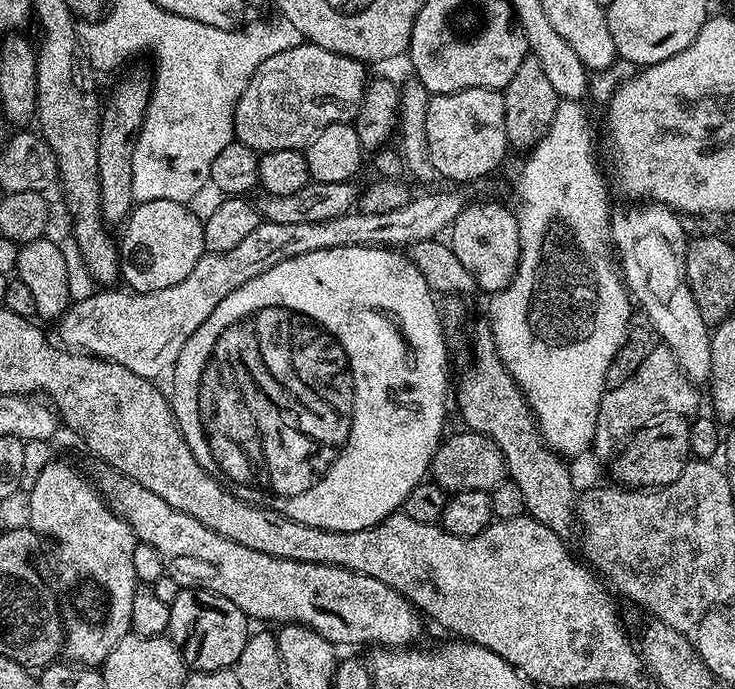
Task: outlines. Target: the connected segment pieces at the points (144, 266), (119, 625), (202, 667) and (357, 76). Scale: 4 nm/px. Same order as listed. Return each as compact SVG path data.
M142 201L128 213L123 225L124 237L119 237L120 274L125 284L133 292L157 292L166 290L166 286L174 286L194 270L204 251L204 226L201 217L195 216L187 203L178 201Z
M53 458L46 470L38 474L38 482L27 489L26 495L27 523L32 531L56 540L64 621L63 655L76 666L103 665L110 650L132 632L130 609L138 587L134 574L136 535L109 508L95 483L60 458Z
M181 587L178 598L170 605L167 635L180 649L185 665L192 672L213 672L231 669L242 654L250 635L249 617L225 596L208 592L205 588Z
M307 42L267 58L266 62L258 66L252 81L235 104L233 110L235 139L253 148L257 154L274 150L307 149L309 142L326 126L342 124L355 117L364 97L364 86L370 79L367 70L369 69L359 60L332 53L322 46Z

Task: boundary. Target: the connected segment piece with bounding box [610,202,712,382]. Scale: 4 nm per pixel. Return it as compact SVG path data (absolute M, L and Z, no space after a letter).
M636 202L632 208L624 208L621 212L613 211L610 216L610 240L618 255L618 266L622 271L622 279L639 311L644 312L654 326L657 337L663 347L674 354L684 375L693 382L707 381L710 370L710 325L698 314L698 302L694 302L694 294L690 294L690 286L686 278L686 250L688 249L689 233L684 233L684 224L673 209L662 204Z

